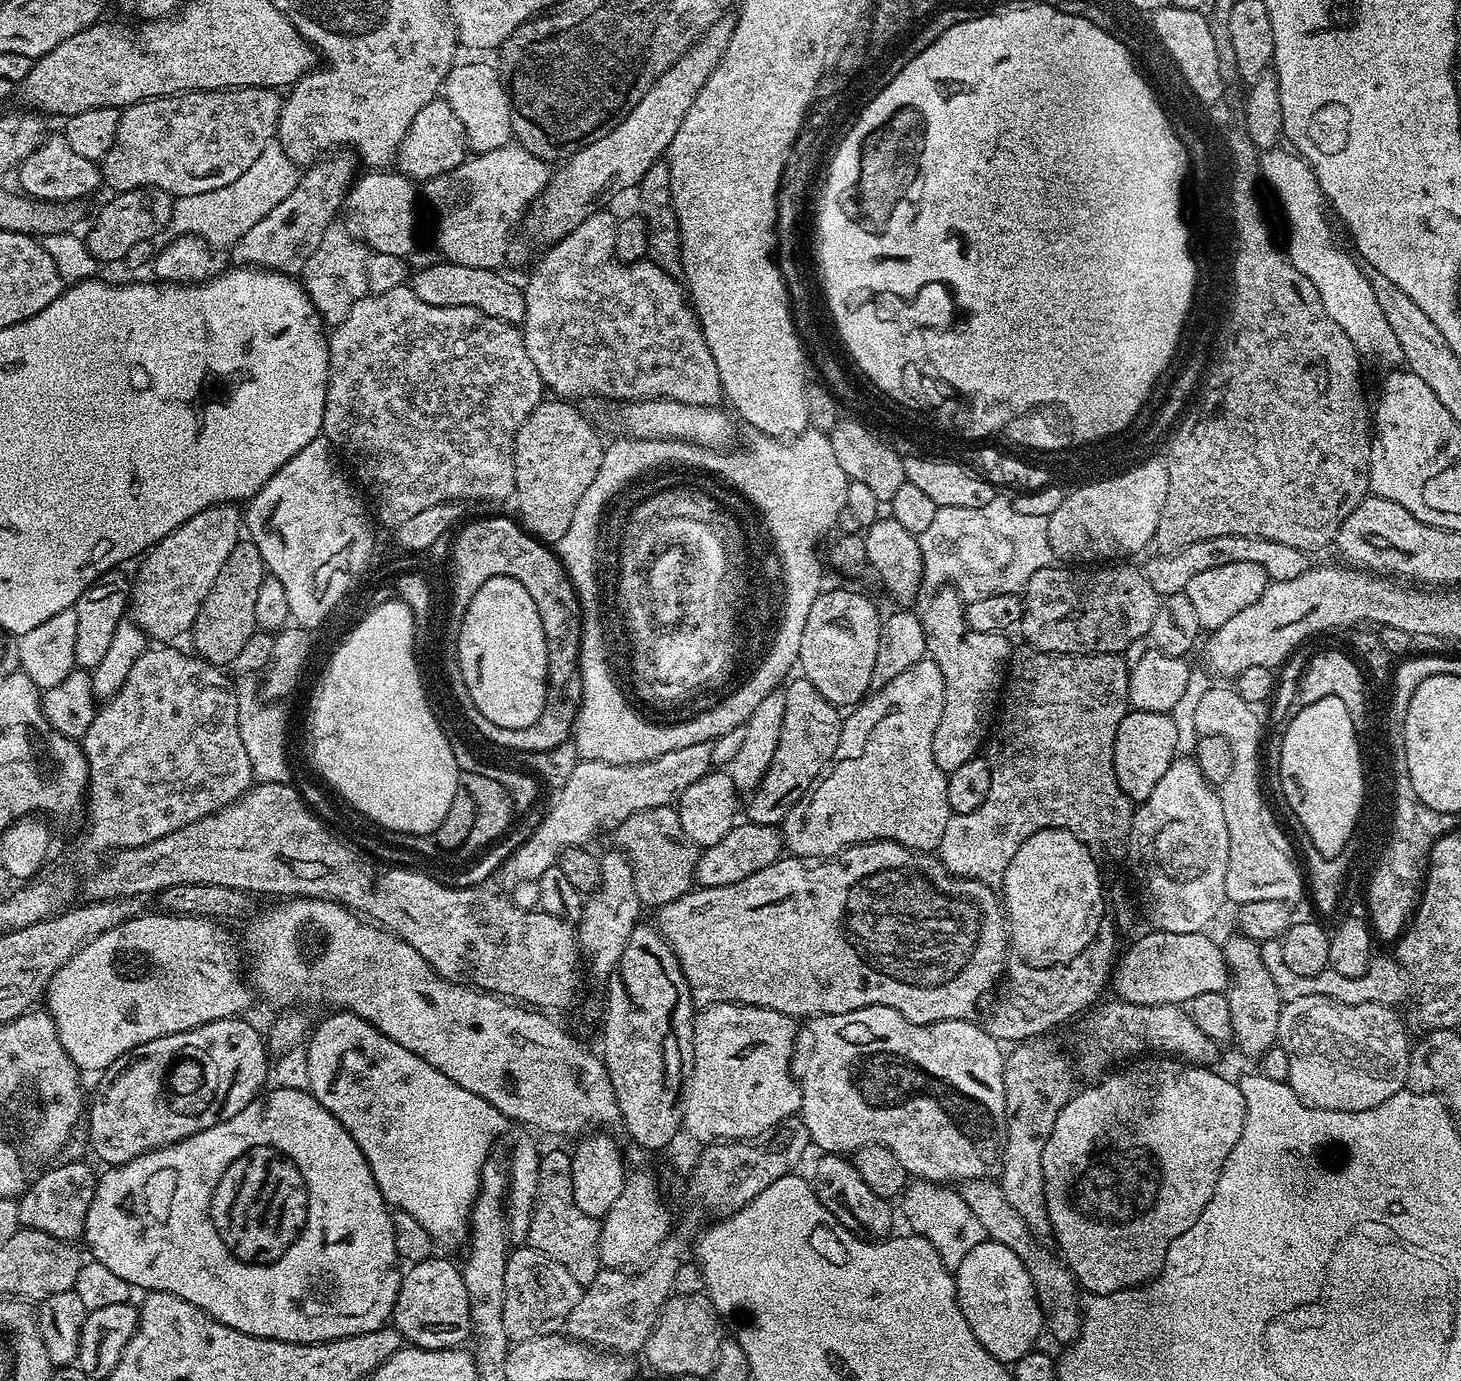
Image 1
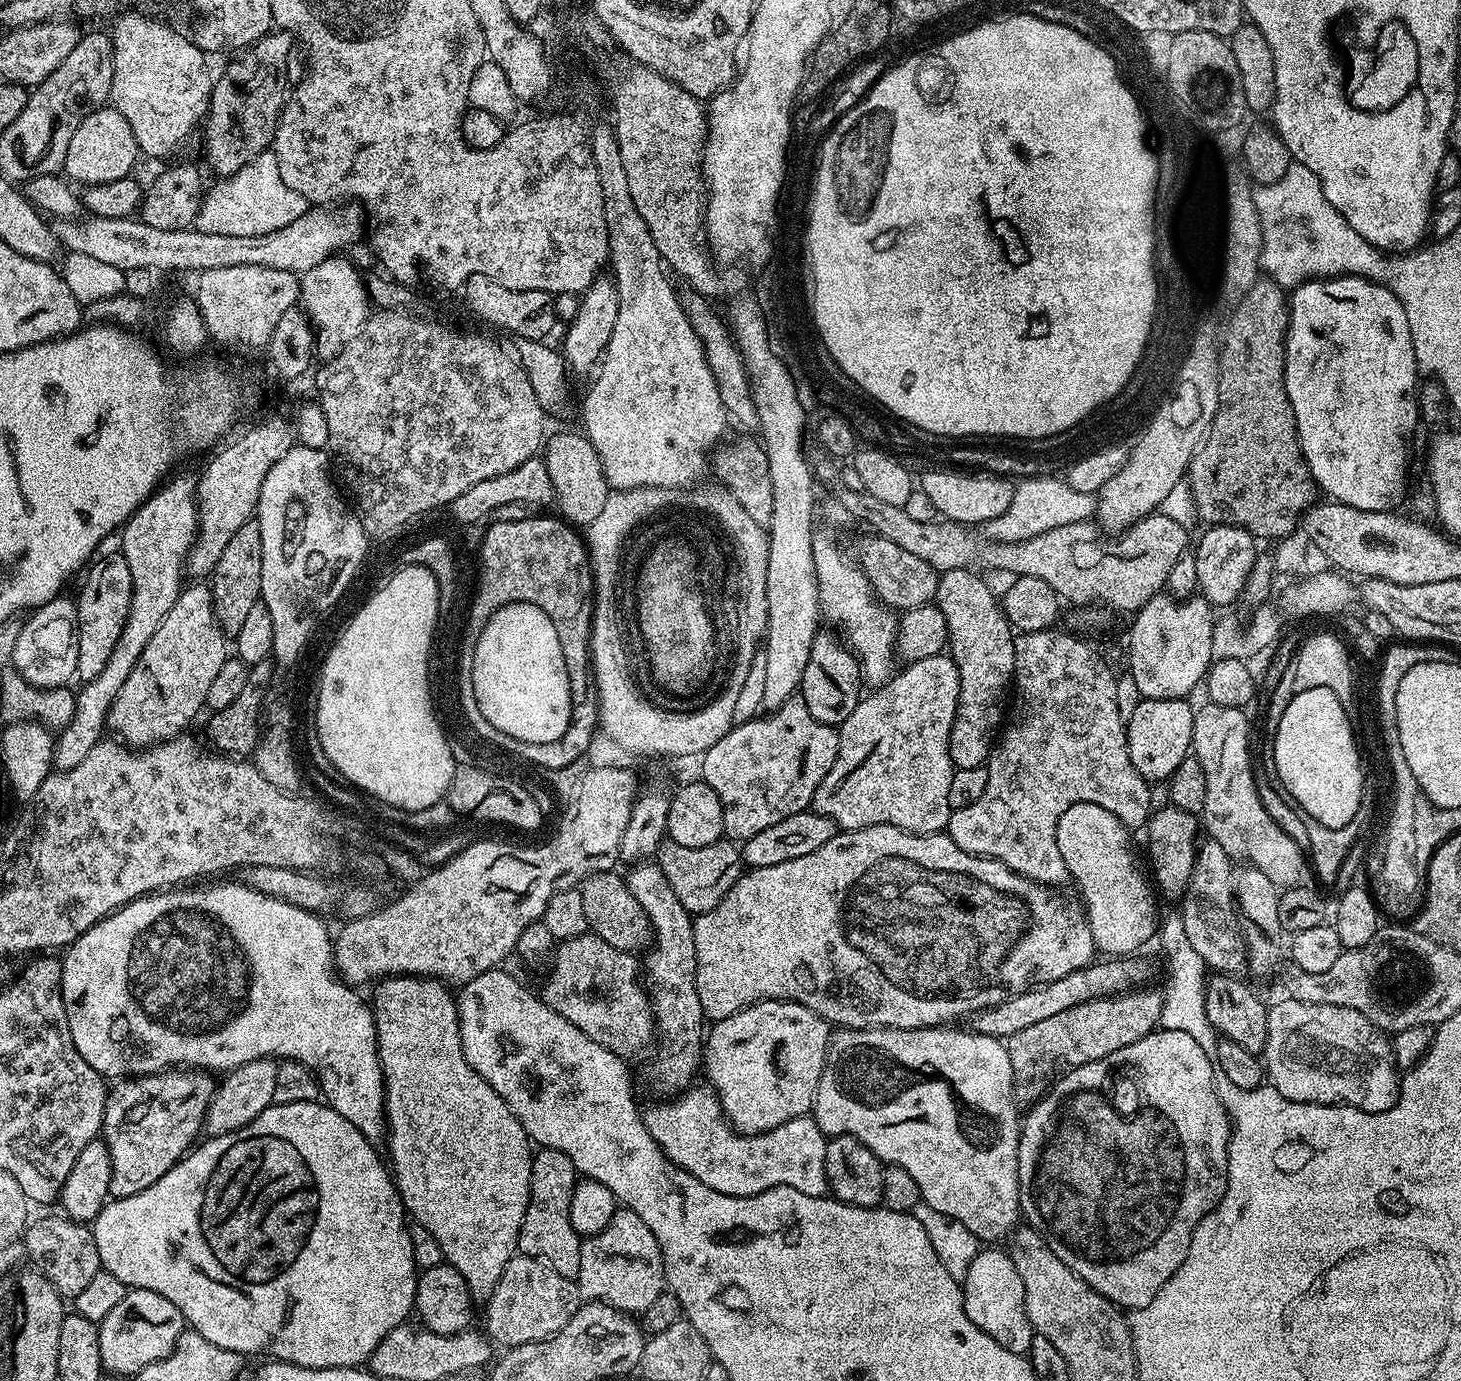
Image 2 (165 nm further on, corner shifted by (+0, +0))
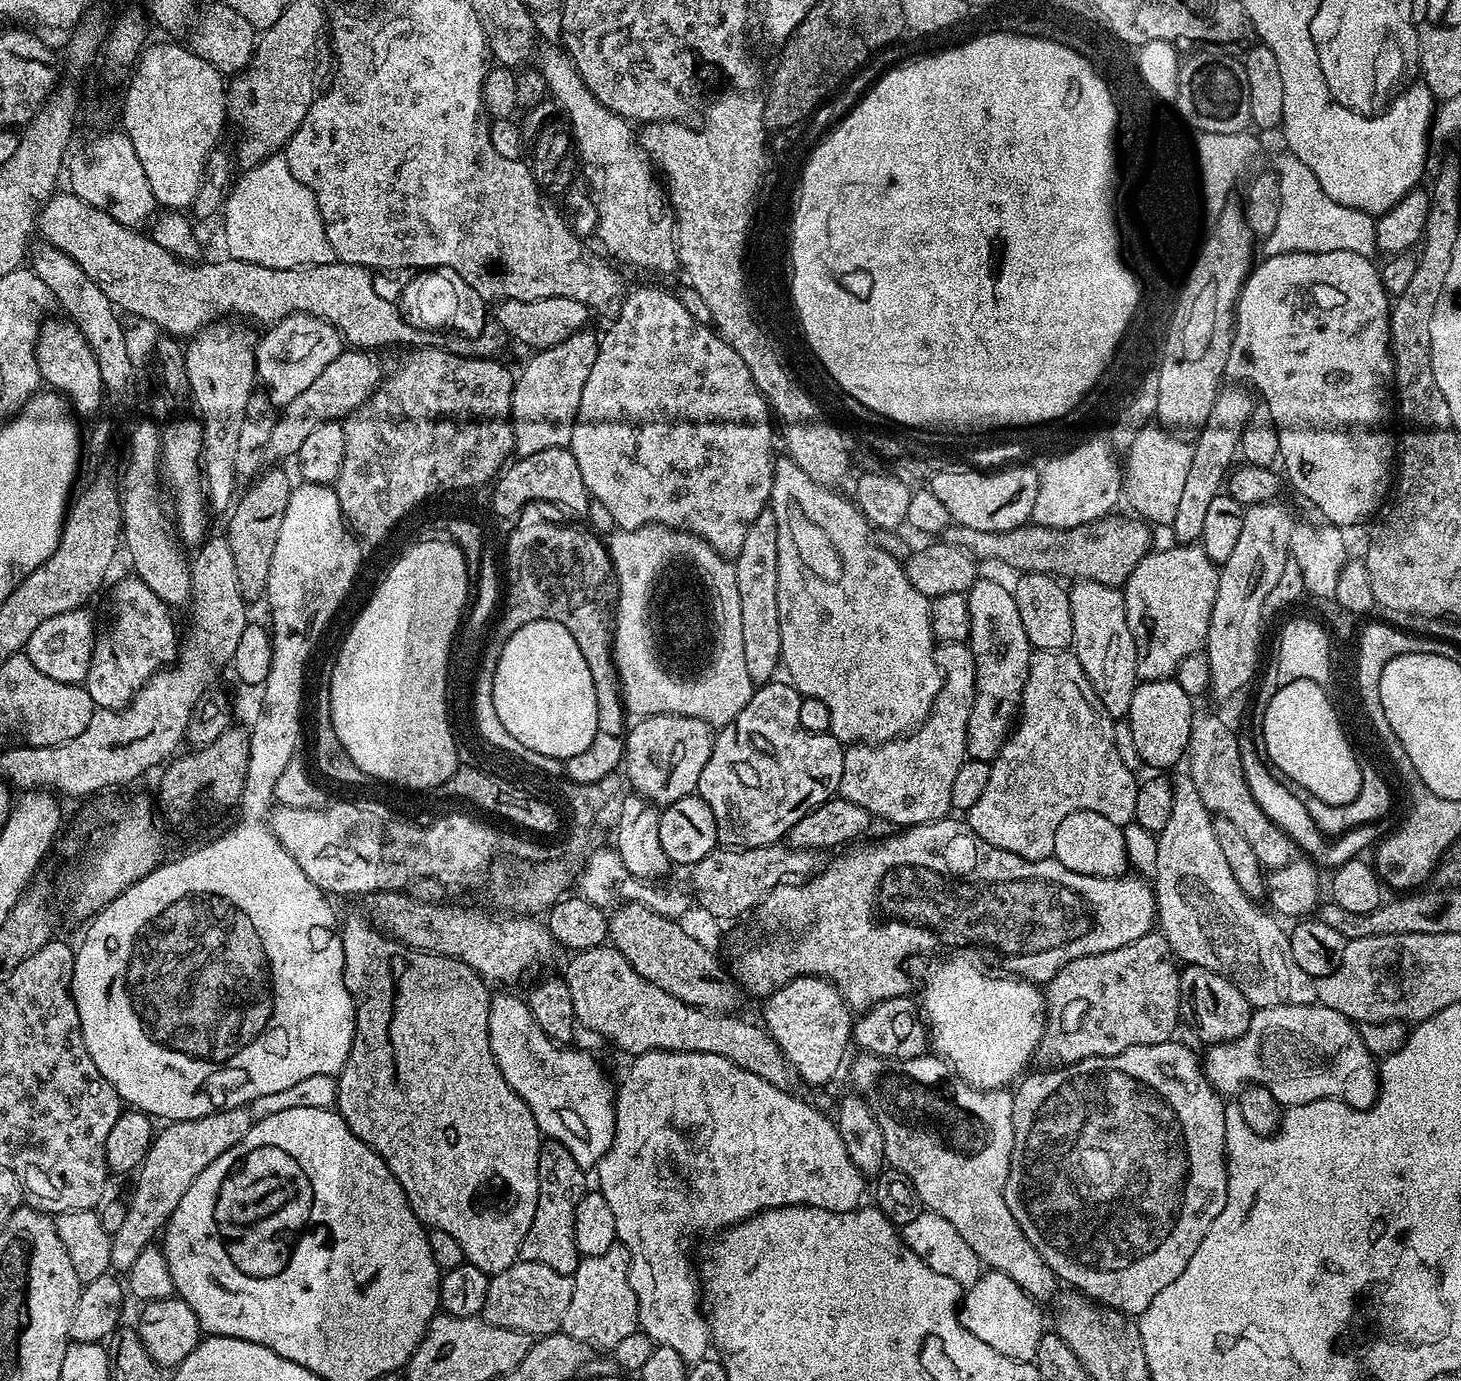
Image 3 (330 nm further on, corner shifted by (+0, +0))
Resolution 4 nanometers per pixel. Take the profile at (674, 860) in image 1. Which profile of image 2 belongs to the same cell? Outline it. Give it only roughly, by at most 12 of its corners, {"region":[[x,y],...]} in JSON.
{"region":[[665,839],[654,863],[693,914],[714,910],[742,874],[741,849]]}

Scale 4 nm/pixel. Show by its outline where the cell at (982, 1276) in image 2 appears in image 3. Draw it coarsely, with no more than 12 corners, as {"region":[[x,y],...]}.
{"region":[[988,1270],[963,1293],[960,1324],[1030,1364],[1046,1331],[1041,1305]]}

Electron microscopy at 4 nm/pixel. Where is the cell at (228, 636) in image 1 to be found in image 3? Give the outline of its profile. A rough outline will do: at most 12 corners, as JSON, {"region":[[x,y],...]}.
{"region":[[272,468],[235,501],[226,537],[248,602],[267,593],[294,480]]}

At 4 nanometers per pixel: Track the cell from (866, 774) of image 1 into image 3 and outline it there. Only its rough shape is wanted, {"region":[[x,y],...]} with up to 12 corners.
{"region":[[941,643],[924,723],[844,749],[839,795],[877,821],[932,824],[968,756],[976,663]]}

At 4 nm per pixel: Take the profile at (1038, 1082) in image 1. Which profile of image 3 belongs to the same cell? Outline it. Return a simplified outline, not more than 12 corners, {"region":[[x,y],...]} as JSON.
{"region":[[1159,930],[1066,962],[1035,1063],[1173,1039],[1180,974]]}

